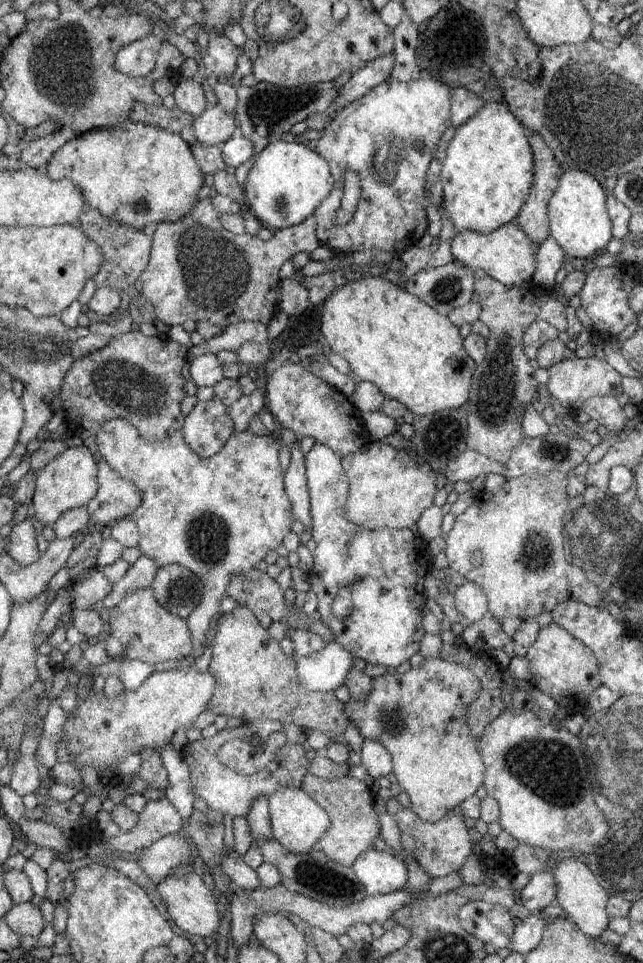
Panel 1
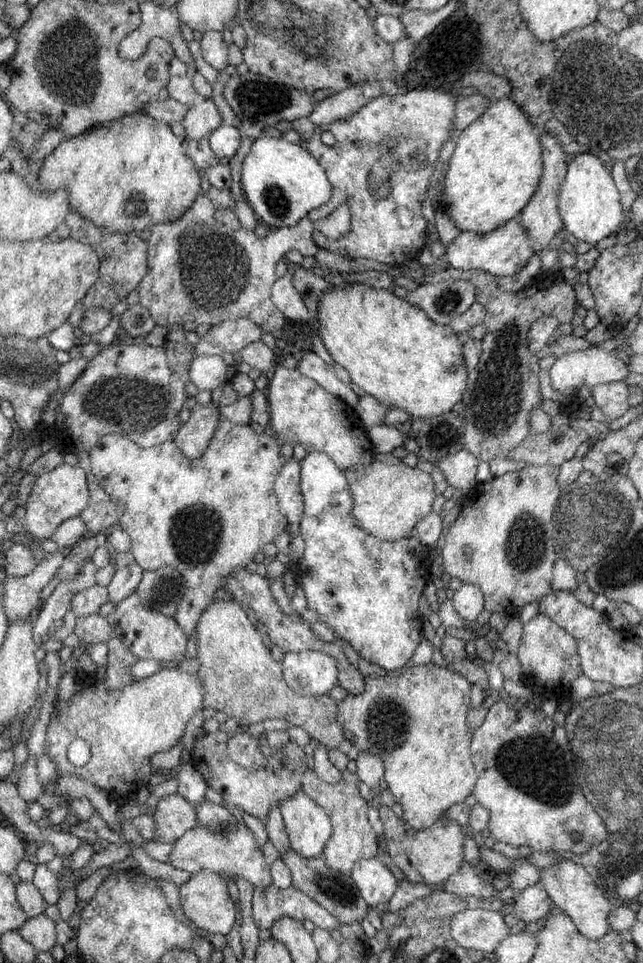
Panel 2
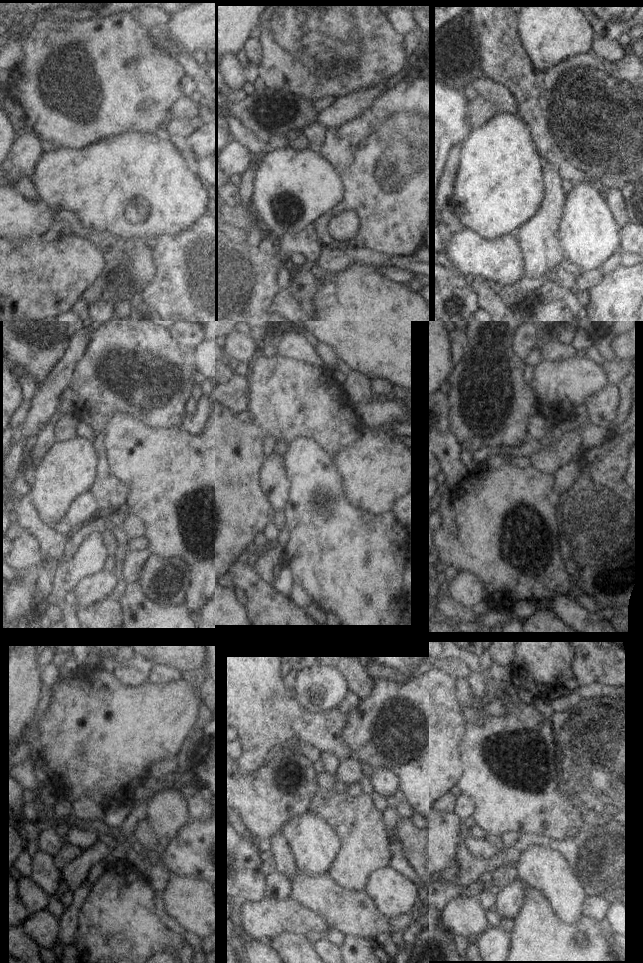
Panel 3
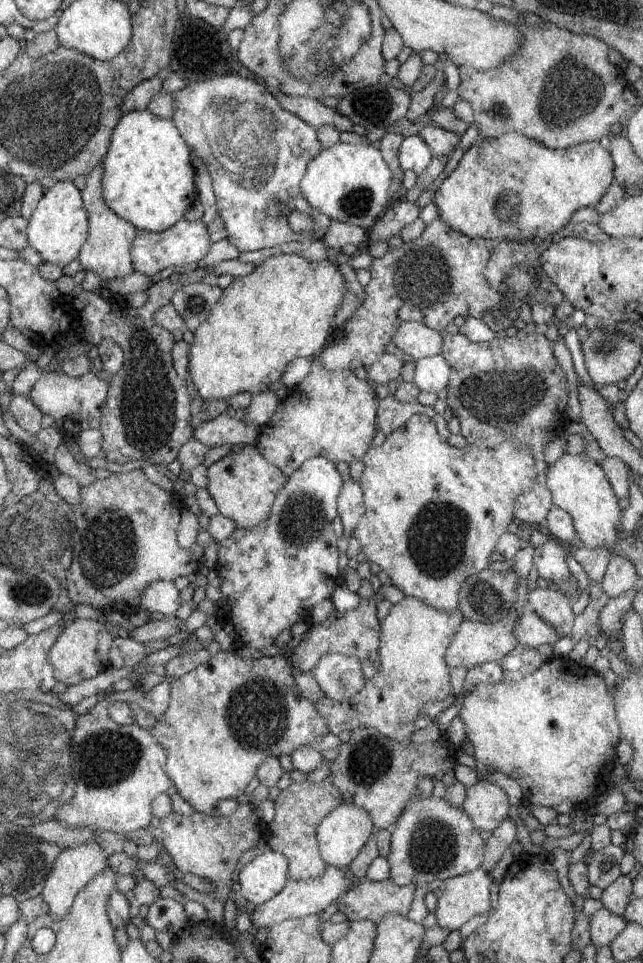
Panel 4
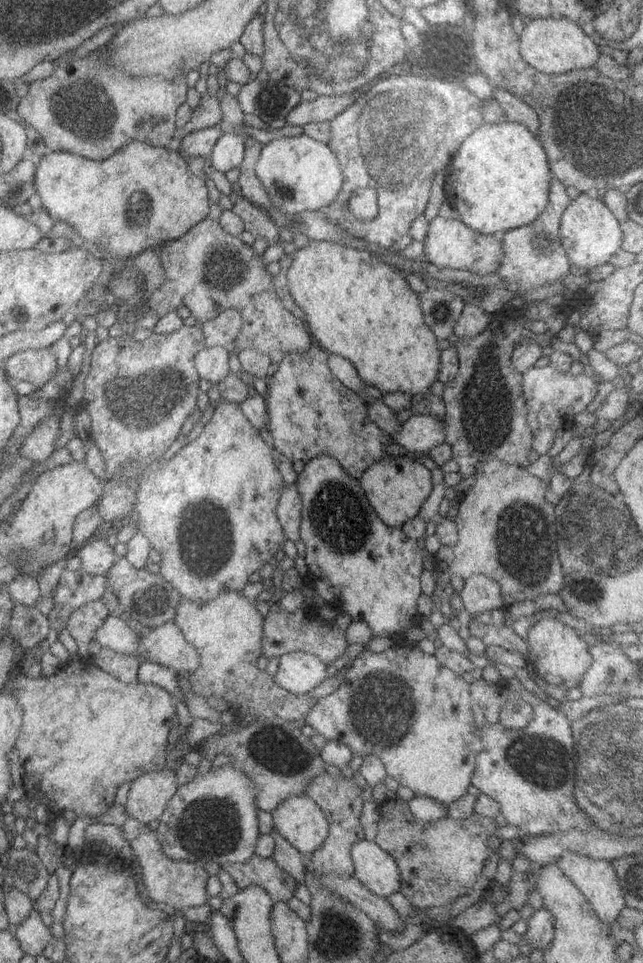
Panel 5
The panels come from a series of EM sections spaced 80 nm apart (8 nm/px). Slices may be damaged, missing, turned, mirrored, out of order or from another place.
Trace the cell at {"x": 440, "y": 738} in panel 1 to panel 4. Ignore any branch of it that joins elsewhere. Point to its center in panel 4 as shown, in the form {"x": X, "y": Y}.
{"x": 223, "y": 719}

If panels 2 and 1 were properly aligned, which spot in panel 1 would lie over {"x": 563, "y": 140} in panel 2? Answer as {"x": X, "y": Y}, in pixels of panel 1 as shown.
{"x": 555, "y": 156}

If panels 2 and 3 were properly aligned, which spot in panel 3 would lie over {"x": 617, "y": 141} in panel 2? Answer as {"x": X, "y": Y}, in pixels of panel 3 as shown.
{"x": 614, "y": 168}

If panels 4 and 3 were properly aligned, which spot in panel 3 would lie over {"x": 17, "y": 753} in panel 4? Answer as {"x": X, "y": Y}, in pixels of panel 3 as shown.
{"x": 607, "y": 751}

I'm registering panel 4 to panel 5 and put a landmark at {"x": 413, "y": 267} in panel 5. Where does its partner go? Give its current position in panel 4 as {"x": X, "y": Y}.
{"x": 224, "y": 266}

